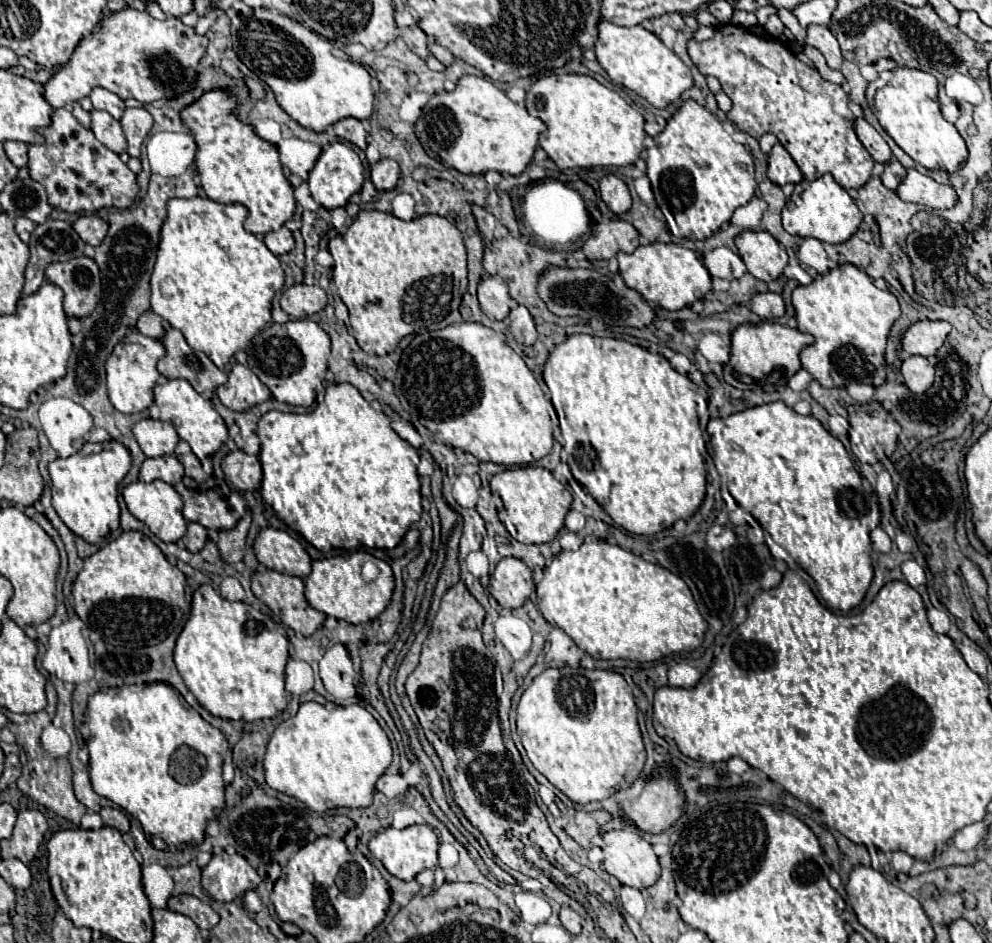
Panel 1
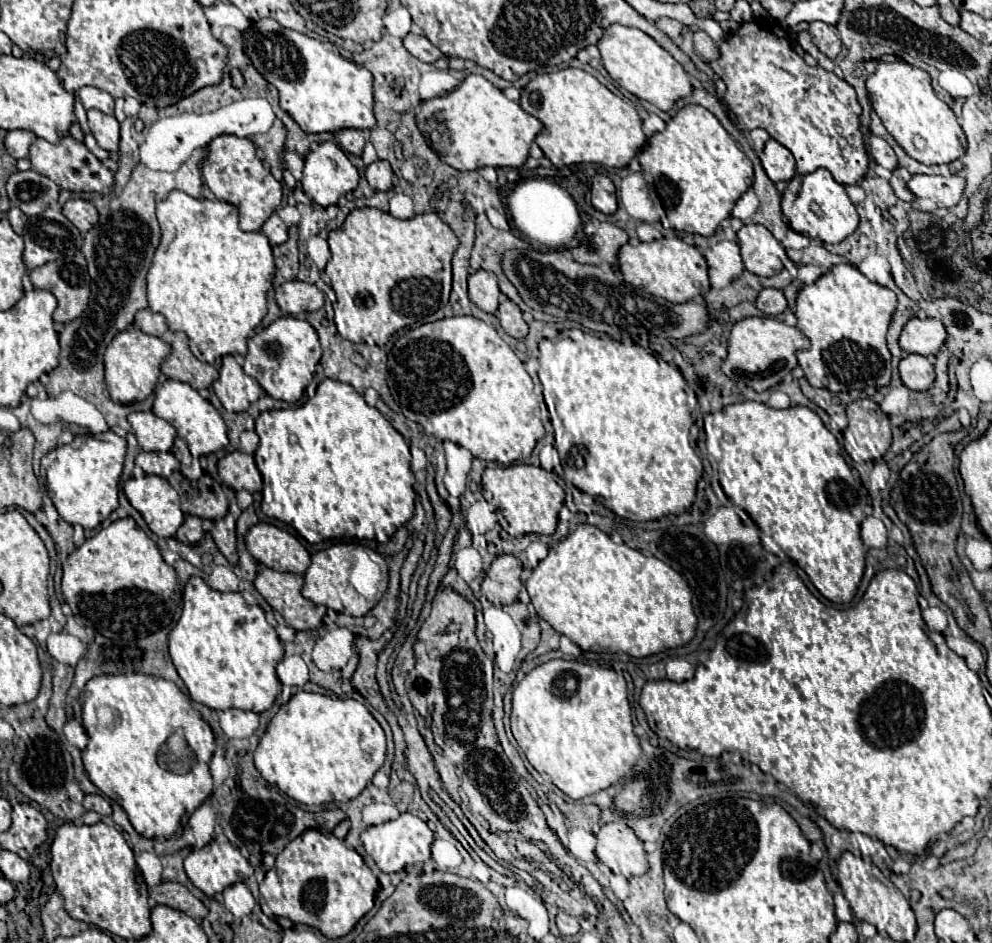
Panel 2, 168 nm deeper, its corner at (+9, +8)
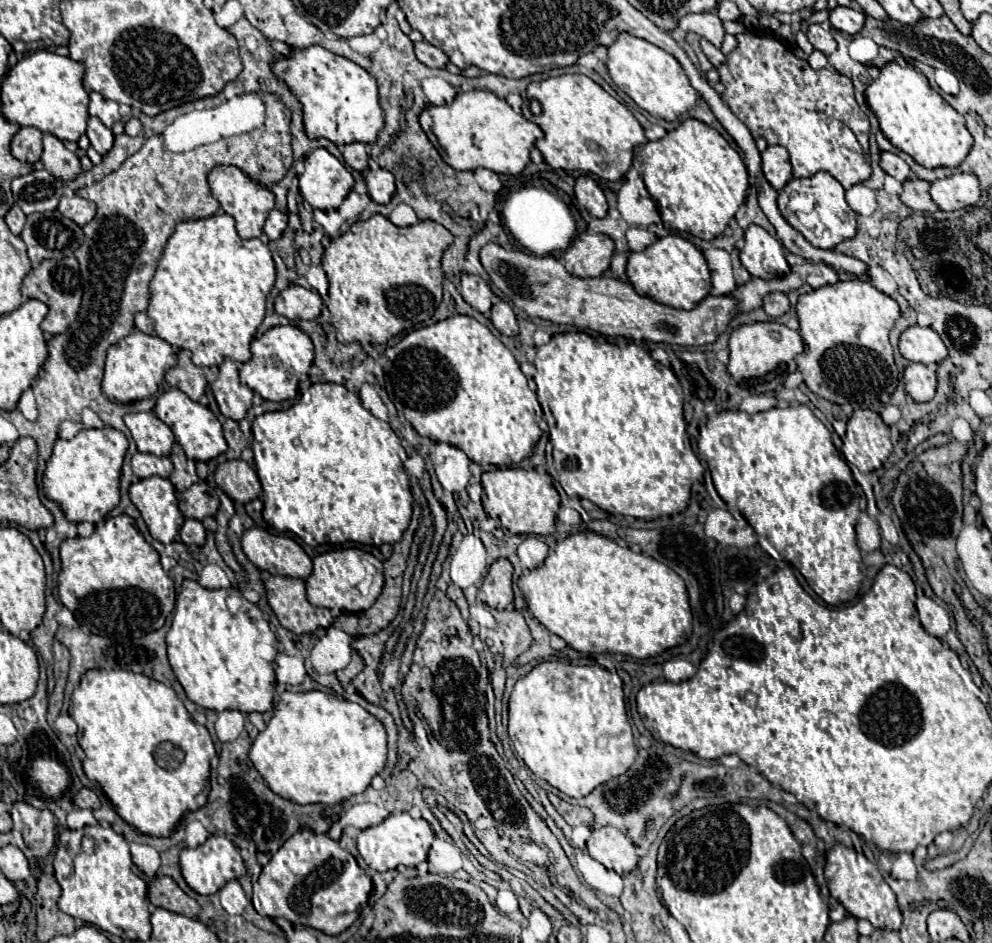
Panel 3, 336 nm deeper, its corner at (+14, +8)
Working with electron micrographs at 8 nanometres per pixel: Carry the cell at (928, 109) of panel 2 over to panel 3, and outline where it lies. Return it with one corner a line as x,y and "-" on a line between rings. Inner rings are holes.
896,61
882,67
880,77
866,89
866,101
888,141
922,167
958,167
974,143
964,117
914,67
902,67

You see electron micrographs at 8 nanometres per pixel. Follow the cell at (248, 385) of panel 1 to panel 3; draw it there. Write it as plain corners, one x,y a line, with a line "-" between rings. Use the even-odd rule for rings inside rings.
224,359
218,379
210,387
224,417
230,417
234,421
242,421
246,417
248,409
252,407
254,393
240,383
238,367
232,359

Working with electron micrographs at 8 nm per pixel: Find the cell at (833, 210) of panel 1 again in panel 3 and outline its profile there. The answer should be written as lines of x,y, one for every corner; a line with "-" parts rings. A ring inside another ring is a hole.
820,171
820,173
816,173
814,177
808,177
808,179
796,179
796,177
790,179
786,183
786,187
782,187
778,191
778,207
782,211
782,217
790,225
794,225
806,237
806,241
810,241
814,247
834,249
838,243
852,239
856,235
856,213
848,207
848,203
844,199
844,187
830,173
-
812,209
818,209
820,221
824,223
824,231
822,231
820,237
814,235
814,233
808,233
796,217
796,211
812,211

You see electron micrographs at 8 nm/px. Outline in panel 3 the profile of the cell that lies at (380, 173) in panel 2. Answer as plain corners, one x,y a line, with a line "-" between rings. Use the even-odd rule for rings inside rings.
376,169
376,171
366,171
364,175
366,179
366,187
368,187
368,195
372,201
376,203
390,203
394,191
396,191
396,185
394,185
394,175
388,171
388,169

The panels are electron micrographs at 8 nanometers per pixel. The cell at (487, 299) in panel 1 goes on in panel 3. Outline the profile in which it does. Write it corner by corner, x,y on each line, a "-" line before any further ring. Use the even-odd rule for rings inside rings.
462,275
462,279
460,279
460,295
464,297
466,303
470,303
476,311
480,311
484,315
492,307
492,303
490,303
492,289
478,275

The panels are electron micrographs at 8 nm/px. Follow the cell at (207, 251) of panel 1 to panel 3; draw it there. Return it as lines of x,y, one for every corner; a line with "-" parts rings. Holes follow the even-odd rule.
214,215
208,219
182,221
176,225
170,237
154,279
150,281
150,305
148,317
154,321
156,335
168,341
174,349
192,351
194,359
202,367
220,365
226,357
246,363
252,357
250,343
258,325
264,321
266,297
276,281
276,269
270,249
260,239
240,239
230,215

